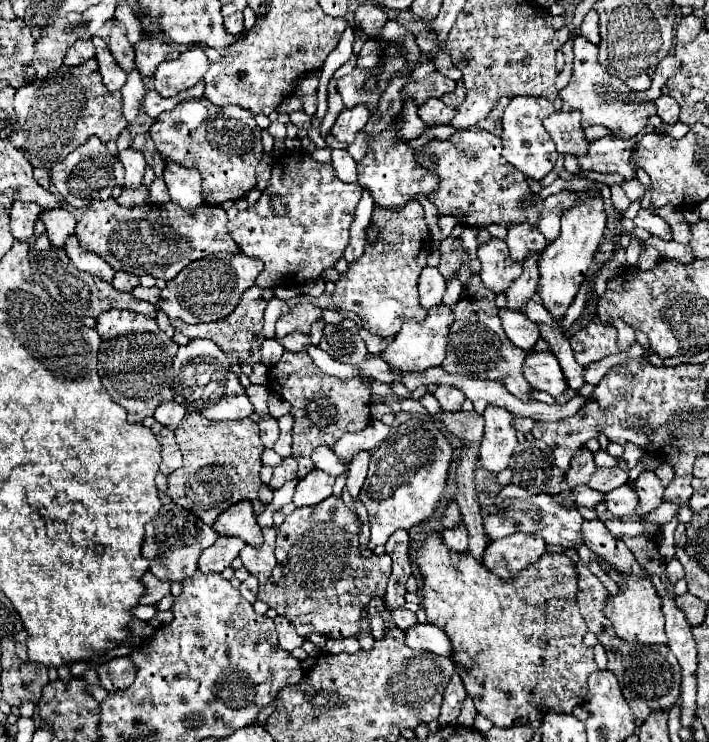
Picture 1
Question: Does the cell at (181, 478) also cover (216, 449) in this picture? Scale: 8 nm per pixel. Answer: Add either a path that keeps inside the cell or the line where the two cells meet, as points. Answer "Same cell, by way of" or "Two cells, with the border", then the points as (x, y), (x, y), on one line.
Same cell, by way of (210, 441)

